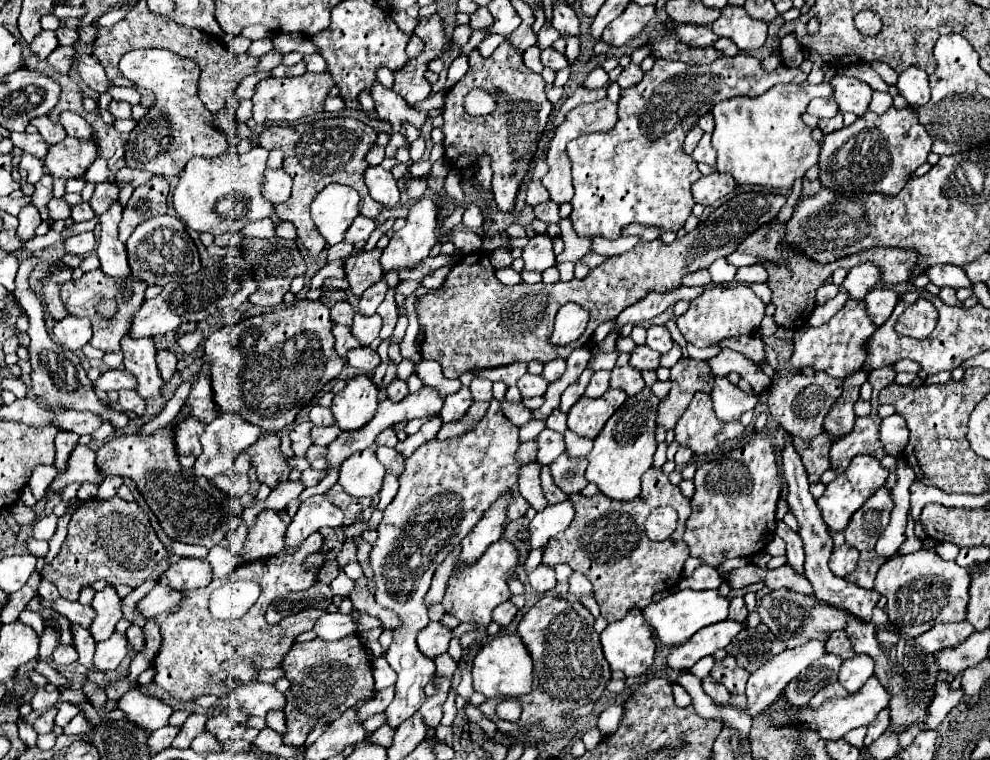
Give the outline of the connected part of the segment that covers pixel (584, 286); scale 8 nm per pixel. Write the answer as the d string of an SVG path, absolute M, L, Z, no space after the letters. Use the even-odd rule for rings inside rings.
M739 193L717 207L707 219L701 219L695 231L675 239L671 245L663 245L659 239L637 243L627 253L607 257L599 267L591 269L587 277L567 283L519 283L509 287L495 277L495 269L485 253L481 255L477 251L463 255L451 267L441 287L431 289L415 301L419 325L425 335L421 343L421 359L439 361L447 379L459 379L461 373L473 369L493 369L515 361L529 363L533 359L545 363L559 355L567 357L575 347L587 345L601 323L615 319L625 307L643 299L649 291L671 291L681 285L683 275L707 269L715 259L731 255L749 233L773 221L785 201L783 195L773 193ZM569 301L579 303L589 311L585 333L563 347L545 345L545 337L551 337L553 319L559 307Z

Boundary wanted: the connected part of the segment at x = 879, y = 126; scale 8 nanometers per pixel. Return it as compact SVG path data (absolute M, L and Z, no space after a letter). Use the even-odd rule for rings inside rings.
M891 107L883 115L867 111L853 125L823 137L819 155L821 187L849 195L883 193L895 197L911 179L915 169L927 161L931 143L929 133L919 125L917 113L911 107L901 111Z

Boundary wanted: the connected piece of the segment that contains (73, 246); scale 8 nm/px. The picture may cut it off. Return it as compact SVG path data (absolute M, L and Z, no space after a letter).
M81 233L81 235L75 235L75 237L69 237L63 241L63 249L65 253L71 253L71 255L87 255L91 253L95 247L95 237L93 233Z

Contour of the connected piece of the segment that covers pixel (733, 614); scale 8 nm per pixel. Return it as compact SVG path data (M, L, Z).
M739 595L733 597L731 607L729 607L729 619L743 623L747 619L747 615L749 615L749 611L747 611L747 605L745 605L743 597L739 597Z

